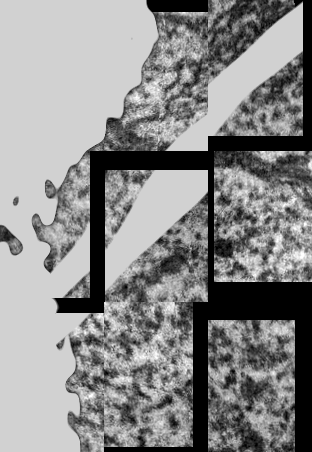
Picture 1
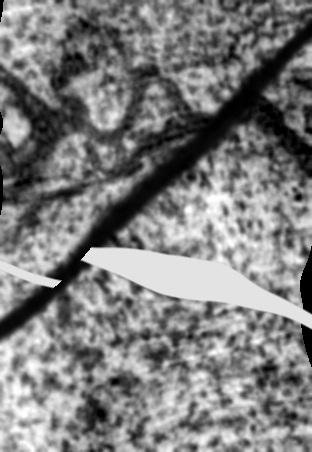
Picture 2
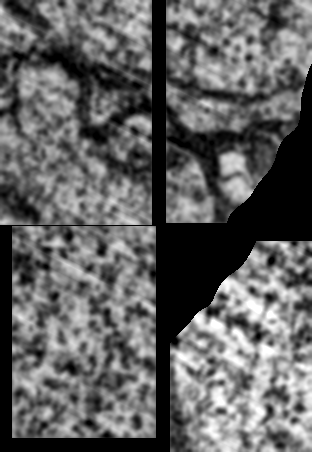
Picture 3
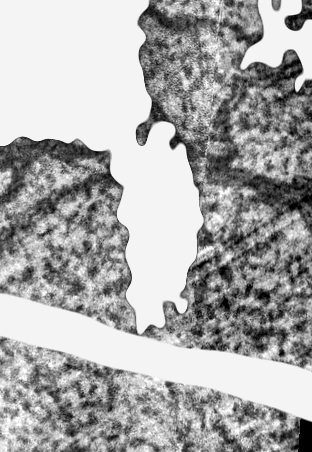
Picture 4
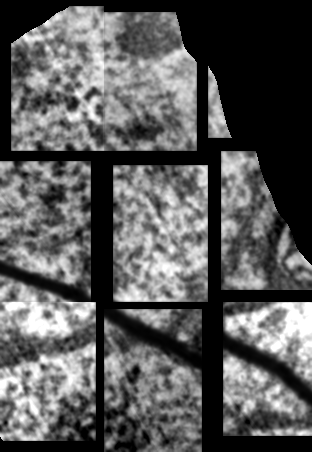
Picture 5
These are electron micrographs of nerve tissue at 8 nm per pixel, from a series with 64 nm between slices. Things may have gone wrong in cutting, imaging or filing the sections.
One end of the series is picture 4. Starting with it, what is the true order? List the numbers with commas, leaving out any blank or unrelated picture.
4, 1, 5, 2, 3

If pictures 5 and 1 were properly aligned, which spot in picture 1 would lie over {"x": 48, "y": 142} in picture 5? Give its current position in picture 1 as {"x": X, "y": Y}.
{"x": 132, "y": 410}

